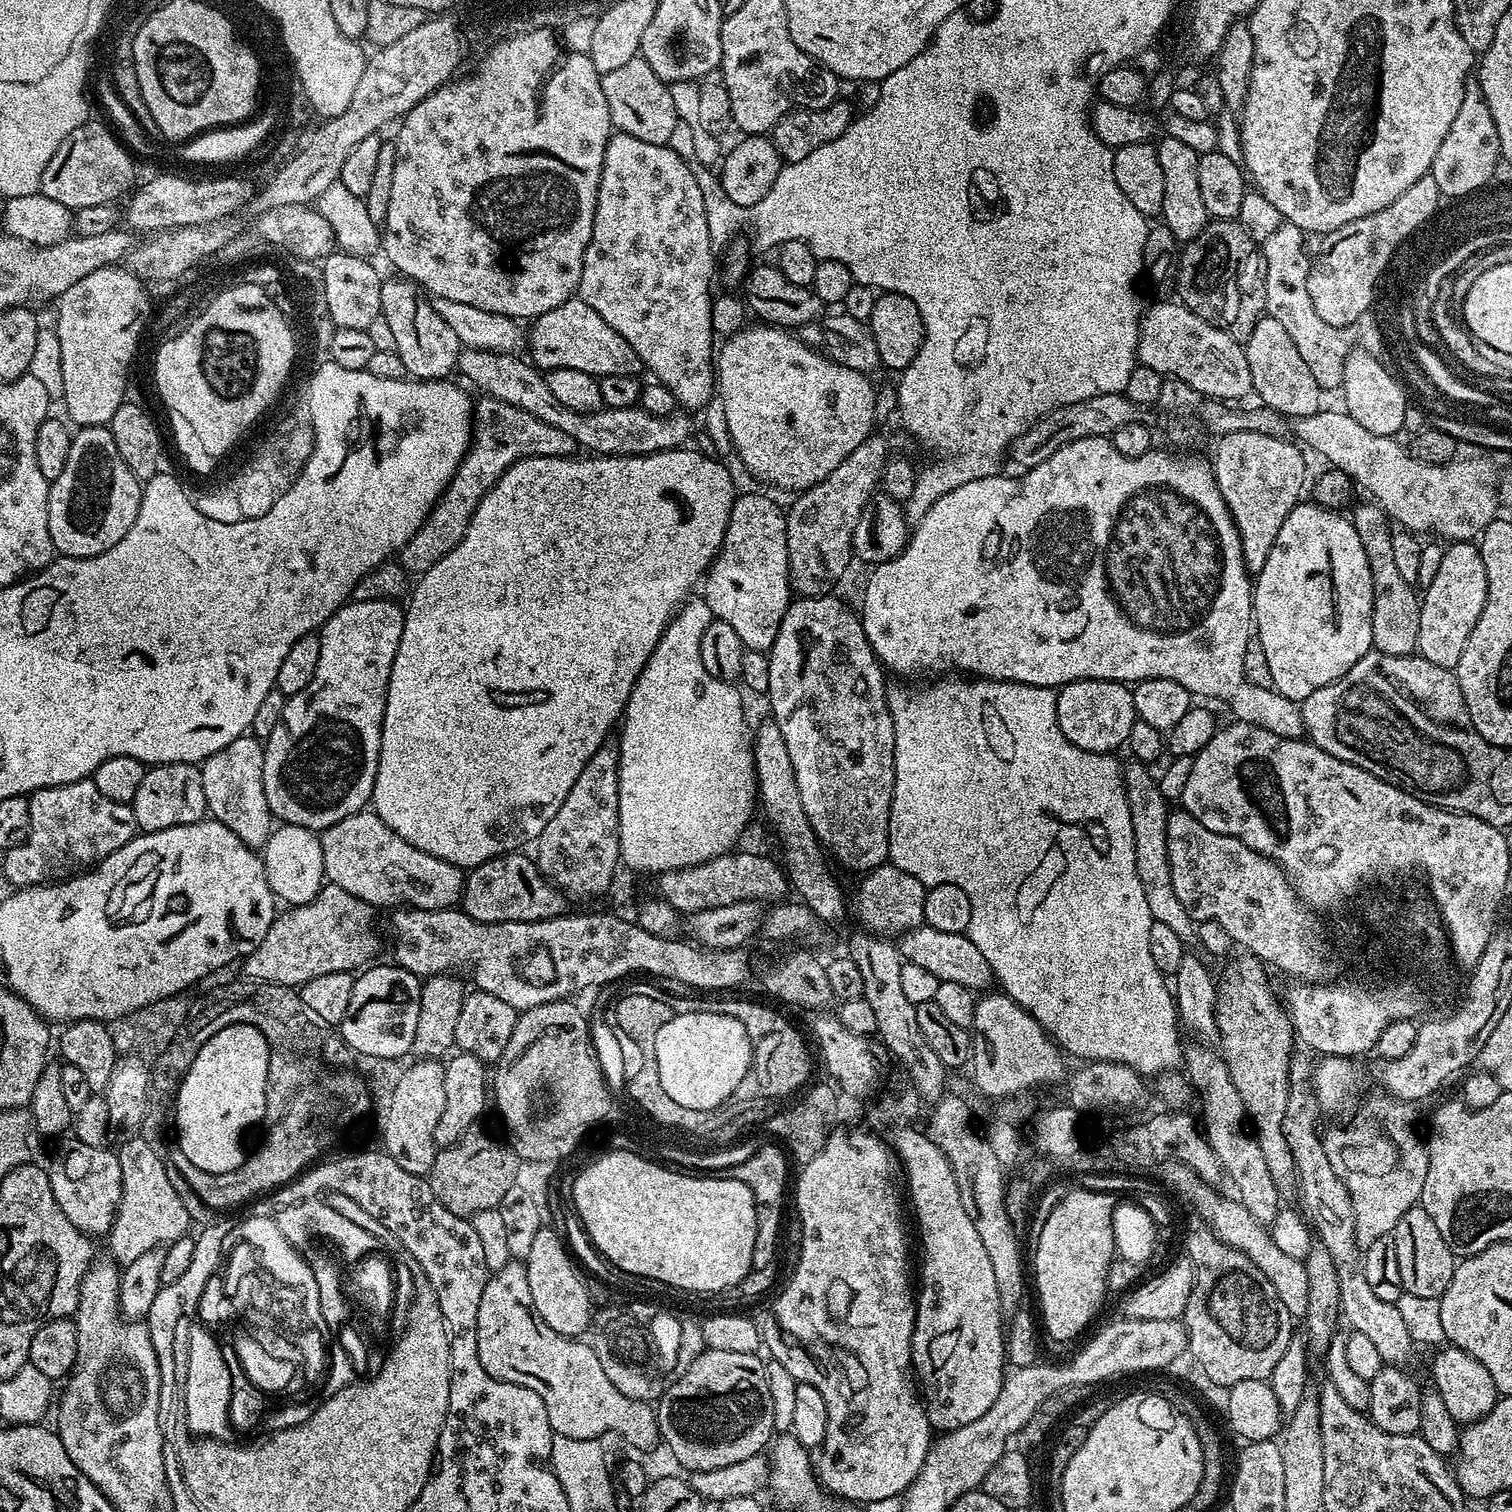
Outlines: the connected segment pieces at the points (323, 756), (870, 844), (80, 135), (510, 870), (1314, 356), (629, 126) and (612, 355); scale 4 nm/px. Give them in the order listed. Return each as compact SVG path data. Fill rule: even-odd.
M352 600L351 602L345 602L327 620L324 627L319 629L320 653L318 654L318 667L314 670L314 678L310 678L310 683L302 690L298 690L298 694L285 699L282 718L278 722L278 726L274 726L274 730L269 734L268 739L263 741L262 786L265 787L269 810L277 821L313 830L323 830L334 826L336 822L341 822L348 815L363 812L369 807L372 791L374 790L374 778L378 774L378 758L380 757L380 743L382 742L380 727L384 721L384 711L386 710L390 670L394 662L394 654L398 654L398 642L402 642L404 614L405 609L395 600Z
M835 595L799 597L788 605L783 615L778 635L769 648L770 686L766 699L772 707L771 719L782 730L782 738L786 738L786 750L790 750L790 762L794 762L794 778L798 778L798 790L802 794L802 810L806 810L806 818L819 838L827 855L836 860L844 868L855 874L872 871L879 864L888 860L888 835L890 834L890 814L892 813L892 795L894 794L894 722L892 711L888 708L888 686L884 684L885 669L877 659L873 648L866 638L864 625L855 611L850 612Z
M96 118L89 119L87 124L78 126L78 130L74 130L51 149L49 156L52 157L42 164L40 195L54 198L54 202L62 202L62 206L75 210L119 201L119 196L128 187L127 192L133 187L133 157L114 135L113 129L107 123L104 124L99 124Z
M523 851L507 852L505 856L495 856L471 869L464 877L462 911L479 924L501 924L502 922L534 922L549 920L565 915L569 911L569 897L540 873L539 866L531 855L523 856Z
M1282 222L1262 242L1261 252L1266 270L1264 309L1267 315L1282 323L1321 391L1328 392L1343 385L1345 360L1357 347L1360 326L1357 323L1348 324L1346 327L1330 326L1319 318L1310 299L1308 286L1312 258L1304 248L1304 240L1306 236L1300 228Z
M642 58L618 66L618 70L603 73L600 78L602 94L606 94L606 106L610 106L612 127L616 132L630 134L630 138L642 138L642 142L668 144L677 135L678 117L669 85L650 70Z
M573 298L562 306L550 310L546 314L535 317L536 324L530 328L530 348L532 344L531 363L541 370L554 368L573 368L582 370L582 374L594 377L610 374L626 374L639 377L645 371L645 365L638 354L634 354L634 346L594 310L585 300Z

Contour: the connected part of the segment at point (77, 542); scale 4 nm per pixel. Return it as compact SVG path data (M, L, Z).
M99 424L93 428L73 431L70 455L66 457L66 467L56 480L48 485L48 517L50 518L50 538L53 549L60 556L97 556L122 542L138 518L142 481L122 462L118 446L114 446L111 427Z

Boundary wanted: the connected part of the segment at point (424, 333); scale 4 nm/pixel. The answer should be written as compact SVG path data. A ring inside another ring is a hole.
M407 278L385 279L380 285L382 302L380 314L386 318L394 333L395 352L406 365L408 376L418 380L442 380L457 371L456 363L462 351L458 334L434 310L432 300Z

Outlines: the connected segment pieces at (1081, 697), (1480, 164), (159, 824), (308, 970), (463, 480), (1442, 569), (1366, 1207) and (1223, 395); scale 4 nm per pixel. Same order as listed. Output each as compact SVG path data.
M1075 680L1056 692L1058 726L1067 740L1087 752L1115 753L1128 743L1130 726L1138 718L1132 688L1119 680Z
M1469 79L1464 85L1462 107L1458 109L1446 138L1442 138L1438 154L1434 154L1430 175L1434 178L1434 182L1438 182L1441 197L1468 198L1478 186L1487 184L1493 179L1496 163L1501 163L1501 160L1498 126L1494 126L1494 118L1490 115L1490 106L1486 106L1486 98L1480 89L1479 79Z
M157 764L149 767L131 805L136 827L141 833L166 830L170 826L186 826L205 819L208 808L201 769L195 764Z
M325 883L320 893L309 904L298 904L284 911L277 915L270 930L266 930L266 938L262 938L258 947L249 956L244 957L243 975L247 979L259 980L262 984L281 984L287 988L299 989L300 985L310 982L310 978L318 978L318 974L355 973L375 961L372 959L376 956L376 947L379 946L380 940L376 937L376 924L372 921L374 908L340 889L338 885Z
M493 396L477 399L474 404L474 431L468 453L428 513L426 522L416 531L416 536L400 549L400 567L409 574L422 574L447 552L454 550L454 546L458 546L458 542L468 535L468 524L472 521L474 510L478 510L482 498L510 465L523 460L525 456L570 456L577 448L570 434L558 430L558 426L550 426L550 422L542 422L542 418L534 418L534 414L518 406L510 406L495 400Z
M1452 542L1440 552L1438 570L1423 589L1418 626L1419 655L1437 666L1455 669L1462 650L1482 614L1488 600L1486 566L1482 562L1479 547L1472 542Z
M1380 1090L1377 1096L1372 1096L1356 1112L1356 1117L1345 1128L1332 1128L1323 1133L1322 1139L1326 1158L1330 1158L1330 1166L1334 1166L1334 1174L1344 1180L1346 1190L1354 1206L1354 1226L1356 1227L1356 1242L1361 1249L1370 1247L1378 1238L1387 1236L1396 1230L1398 1218L1406 1210L1417 1207L1422 1194L1422 1182L1426 1182L1428 1169L1427 1143L1416 1133L1412 1123L1416 1120L1416 1112L1407 1100L1391 1096L1387 1090Z
M1179 301L1158 302L1145 309L1140 321L1139 342L1136 344L1137 359L1143 366L1158 371L1163 376L1175 377L1201 397L1220 399L1225 402L1238 402L1240 398L1251 395L1252 379L1250 366L1241 341L1229 332L1206 322L1200 315L1194 314Z

